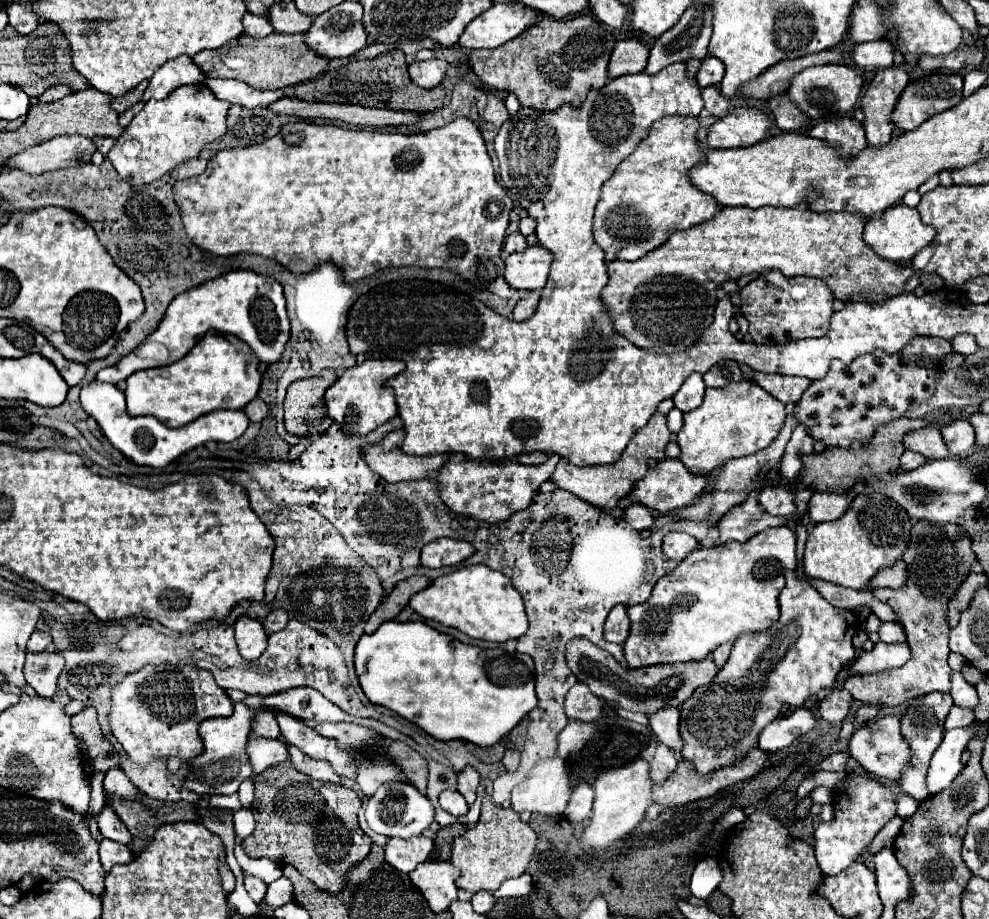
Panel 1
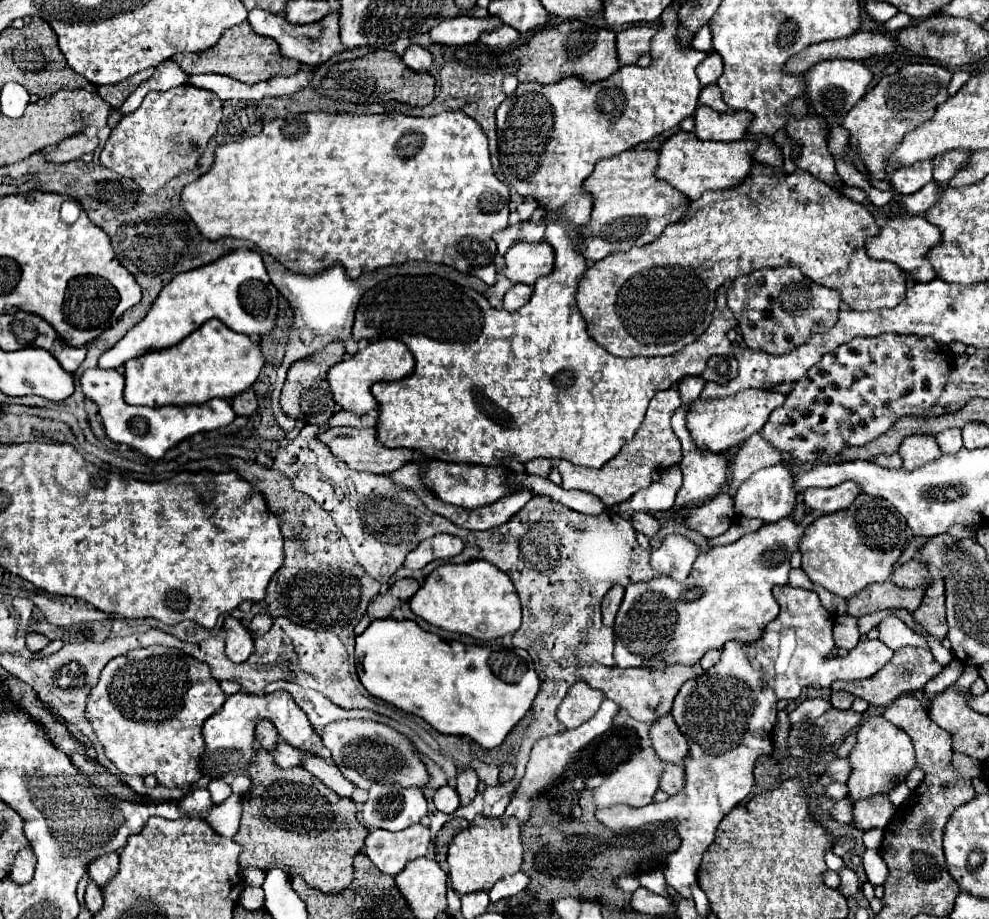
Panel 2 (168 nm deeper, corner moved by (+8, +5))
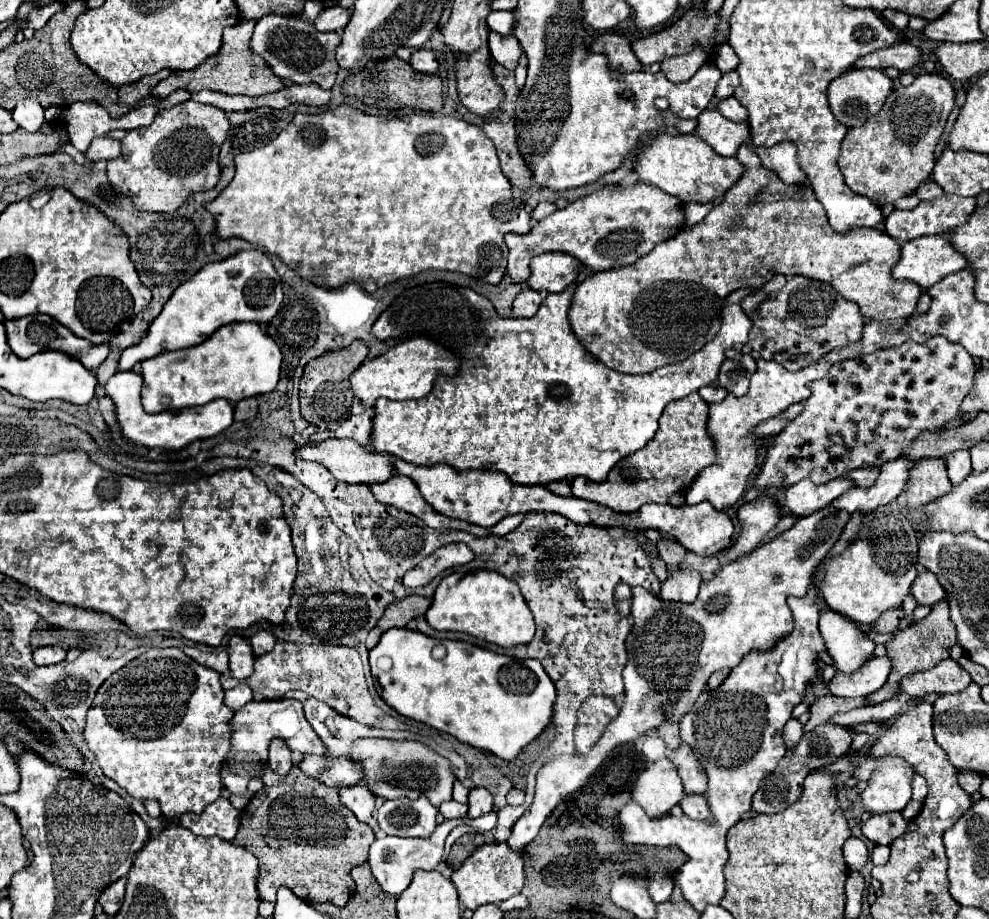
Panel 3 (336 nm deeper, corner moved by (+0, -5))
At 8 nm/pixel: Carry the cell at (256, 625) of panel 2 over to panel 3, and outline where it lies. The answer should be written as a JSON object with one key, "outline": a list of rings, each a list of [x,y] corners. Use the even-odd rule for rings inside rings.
{"outline":[[[258,631],[252,639],[250,639],[250,645],[254,649],[256,655],[264,655],[268,651],[272,651],[272,647],[276,645],[276,639],[270,631]]]}

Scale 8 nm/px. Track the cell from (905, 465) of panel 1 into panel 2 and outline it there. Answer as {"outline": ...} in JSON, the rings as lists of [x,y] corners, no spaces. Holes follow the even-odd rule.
{"outline":[[[894,453],[894,455],[880,455],[880,457],[874,457],[872,461],[878,463],[878,465],[882,465],[882,467],[890,467],[890,469],[898,469],[898,467],[902,467],[900,453]]]}

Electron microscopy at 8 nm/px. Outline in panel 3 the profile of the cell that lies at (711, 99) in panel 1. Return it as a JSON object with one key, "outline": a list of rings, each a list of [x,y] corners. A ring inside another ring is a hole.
{"outline":[[[736,97],[722,99],[722,101],[718,103],[718,111],[720,111],[724,117],[732,119],[732,121],[746,121],[746,119],[748,119],[746,107],[740,105],[740,101],[738,101]]]}

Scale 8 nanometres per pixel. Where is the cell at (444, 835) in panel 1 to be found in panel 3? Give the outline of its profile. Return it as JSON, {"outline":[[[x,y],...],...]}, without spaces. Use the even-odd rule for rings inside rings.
{"outline":[[[472,833],[472,835],[460,837],[460,839],[452,845],[452,849],[450,849],[450,853],[448,853],[448,859],[446,859],[448,867],[450,867],[450,869],[458,869],[458,867],[464,863],[464,859],[466,859],[474,849],[478,849],[478,847],[484,845],[484,843],[486,843],[486,839],[484,839],[484,835],[480,835],[480,833]]]}

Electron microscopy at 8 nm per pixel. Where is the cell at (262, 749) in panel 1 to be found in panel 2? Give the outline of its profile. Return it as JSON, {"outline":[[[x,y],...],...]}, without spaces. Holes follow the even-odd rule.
{"outline":[[[280,741],[280,743],[276,745],[276,749],[270,751],[270,755],[274,757],[274,761],[276,761],[280,767],[286,769],[286,767],[296,767],[296,765],[300,765],[300,763],[302,763],[302,757],[304,757],[306,753],[294,749],[294,747],[288,745],[286,741]]]}

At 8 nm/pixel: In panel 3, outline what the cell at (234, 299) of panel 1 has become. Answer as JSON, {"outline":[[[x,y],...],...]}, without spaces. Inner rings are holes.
{"outline":[[[258,249],[238,251],[220,263],[208,263],[188,283],[182,283],[172,299],[162,307],[162,313],[150,325],[142,343],[128,347],[122,353],[118,369],[128,371],[136,363],[150,359],[162,351],[176,351],[194,347],[208,339],[216,329],[234,321],[268,323],[282,305],[282,279],[276,273],[272,261]]]}

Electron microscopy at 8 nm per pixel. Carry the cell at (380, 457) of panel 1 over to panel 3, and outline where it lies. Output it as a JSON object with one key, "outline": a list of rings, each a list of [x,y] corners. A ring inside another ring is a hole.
{"outline":[[[326,439],[320,443],[306,443],[304,447],[298,447],[294,453],[300,459],[324,465],[338,481],[344,481],[344,483],[366,483],[366,485],[382,483],[394,475],[394,467],[386,455],[376,451],[368,453],[362,445],[358,445],[352,439]]]}

